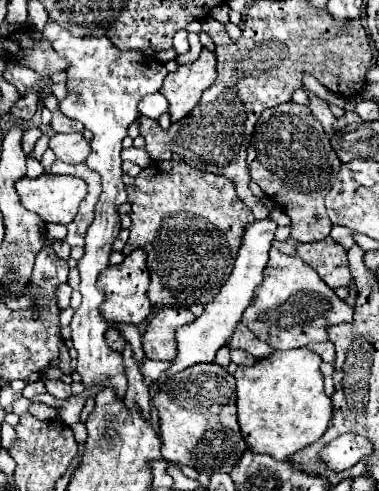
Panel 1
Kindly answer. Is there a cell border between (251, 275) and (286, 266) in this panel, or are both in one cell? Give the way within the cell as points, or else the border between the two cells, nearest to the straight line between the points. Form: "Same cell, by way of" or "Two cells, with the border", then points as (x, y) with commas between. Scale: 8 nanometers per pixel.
Two cells, with the border (241, 322), (244, 311), (252, 302), (256, 289), (263, 281), (263, 272), (268, 264), (271, 248)

